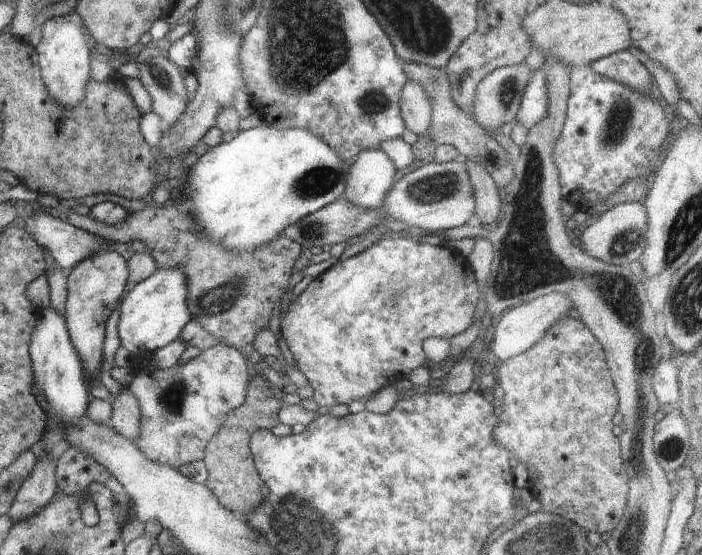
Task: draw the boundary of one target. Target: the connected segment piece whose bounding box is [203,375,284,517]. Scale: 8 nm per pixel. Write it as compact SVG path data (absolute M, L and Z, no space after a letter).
M264 376L252 377L247 384L244 403L226 414L222 426L212 436L204 452L203 461L208 470L208 480L206 480L205 486L210 488L214 497L218 498L218 502L224 508L236 515L247 517L268 496L268 486L259 476L253 462L250 438L254 436L256 430L271 431L273 427L276 427L279 424L277 415L283 406L279 392L270 385Z

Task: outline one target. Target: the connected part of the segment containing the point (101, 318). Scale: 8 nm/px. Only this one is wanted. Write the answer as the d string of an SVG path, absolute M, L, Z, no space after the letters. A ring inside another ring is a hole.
M98 250L94 256L74 267L67 275L67 302L65 307L66 326L73 337L82 366L88 374L94 374L102 364L102 342L106 318L114 312L116 302L127 284L127 262L114 250Z

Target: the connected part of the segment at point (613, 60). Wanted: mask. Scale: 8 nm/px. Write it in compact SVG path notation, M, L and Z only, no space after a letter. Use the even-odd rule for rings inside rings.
M628 50L607 55L592 62L590 66L600 76L606 76L614 82L630 86L648 96L652 95L654 82L650 78L650 72Z

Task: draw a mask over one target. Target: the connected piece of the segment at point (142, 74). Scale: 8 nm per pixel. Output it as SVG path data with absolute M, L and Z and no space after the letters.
M163 53L160 56L150 56L146 60L135 63L139 72L136 79L150 98L152 98L152 112L164 120L162 133L168 136L170 128L184 116L190 99L184 86L185 73L173 64Z

